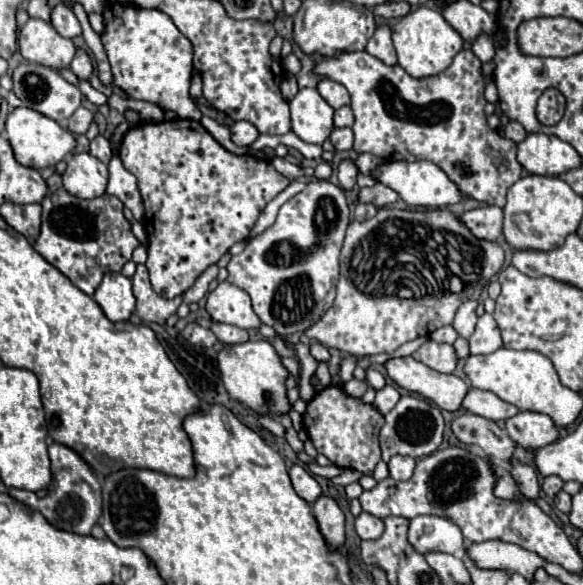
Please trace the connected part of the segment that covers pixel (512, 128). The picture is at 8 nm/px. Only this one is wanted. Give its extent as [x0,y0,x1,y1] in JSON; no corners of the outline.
[504,121,526,143]

